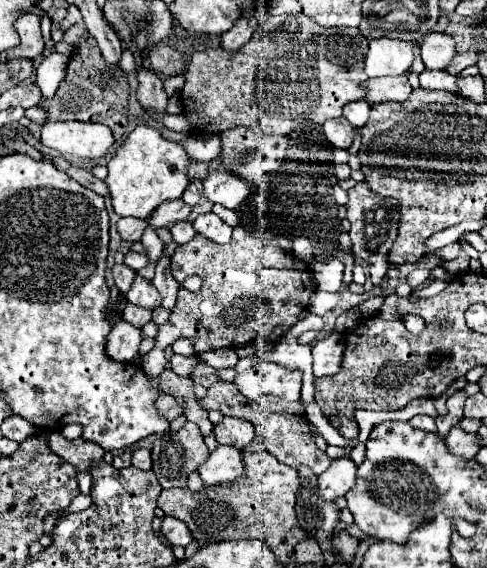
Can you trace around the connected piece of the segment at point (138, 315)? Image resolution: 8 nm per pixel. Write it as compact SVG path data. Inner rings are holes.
M126 304L124 312L122 312L124 322L130 322L132 326L140 326L140 328L150 322L150 316L152 316L150 310L144 310L144 308L134 306L134 304Z

